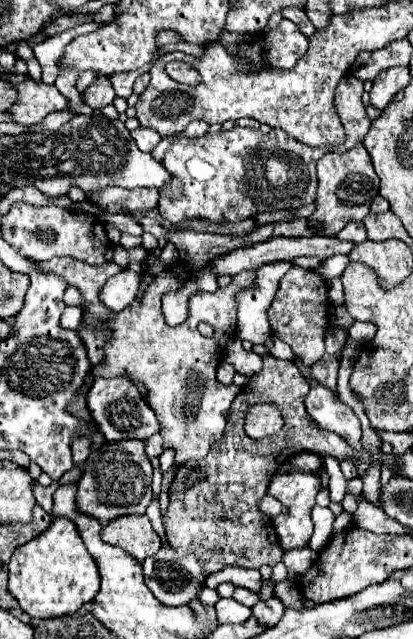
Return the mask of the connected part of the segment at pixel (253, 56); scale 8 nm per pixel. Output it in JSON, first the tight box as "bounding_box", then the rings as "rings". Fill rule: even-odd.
{"bounding_box":[219,19,307,69],"rings":[[[283,19],[267,37],[263,33],[223,33],[219,41],[235,57],[247,57],[253,67],[271,63],[277,69],[291,69],[307,49],[307,37],[299,31],[295,23],[287,19]]]}

